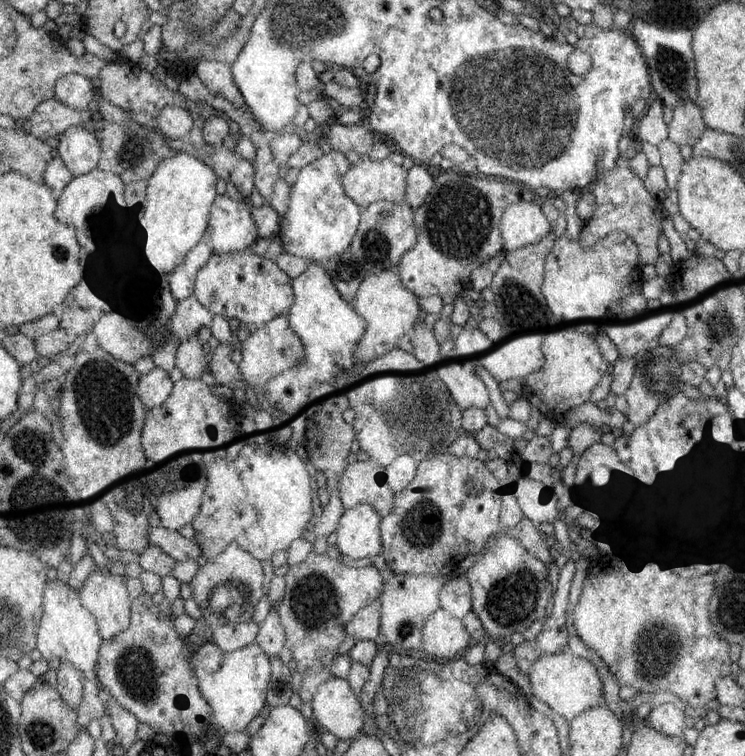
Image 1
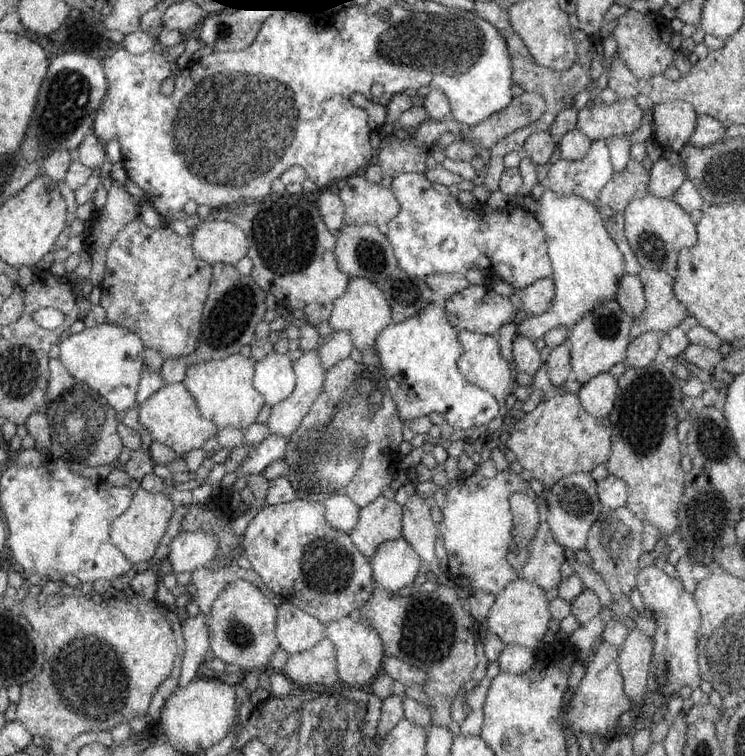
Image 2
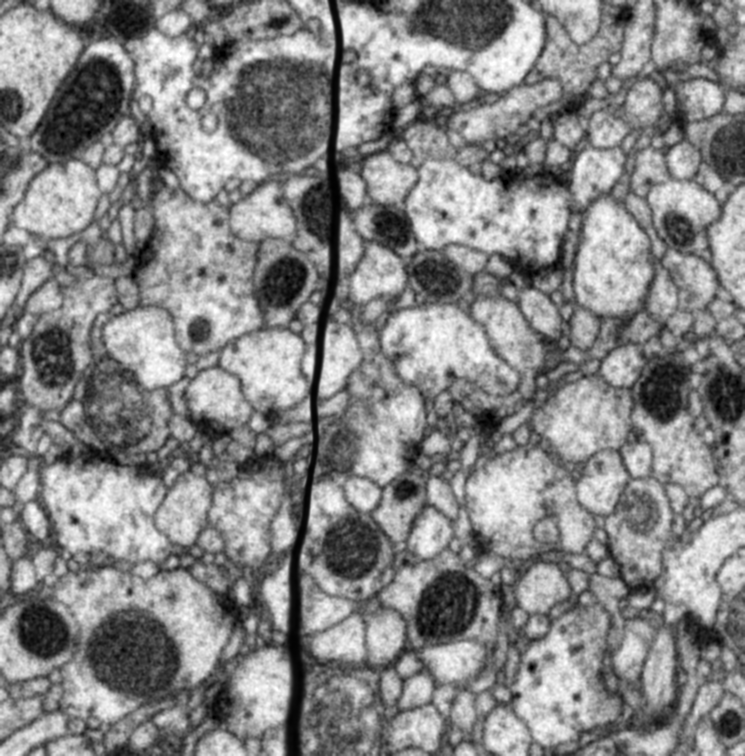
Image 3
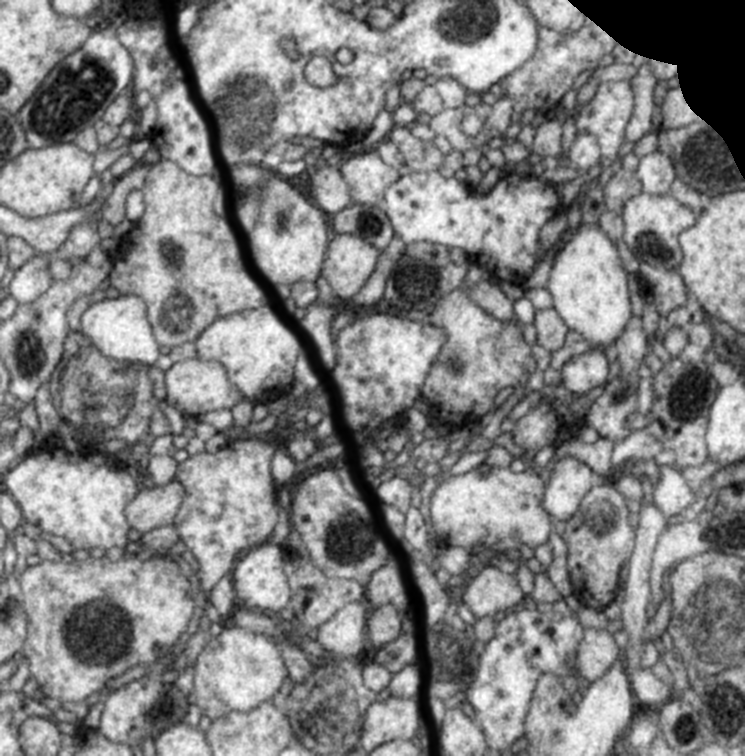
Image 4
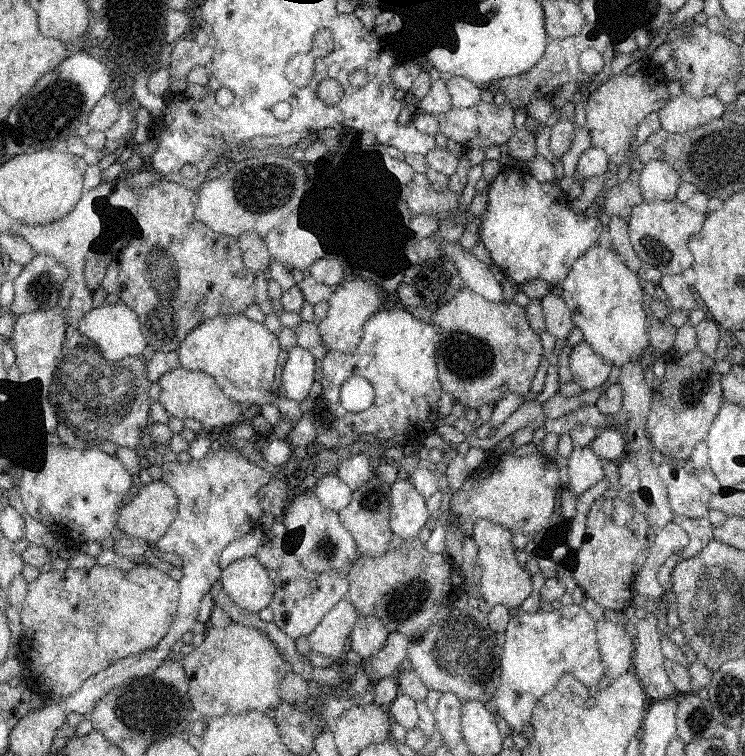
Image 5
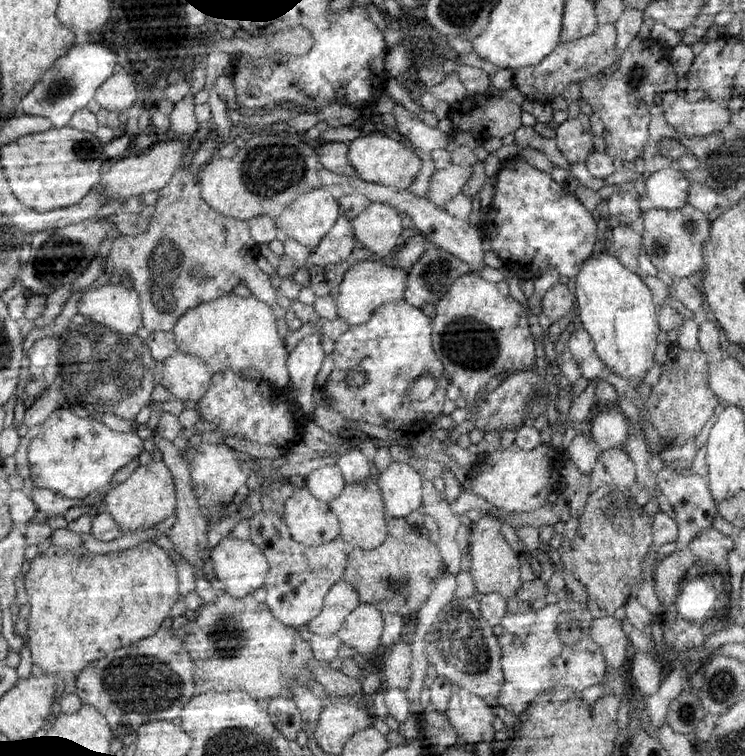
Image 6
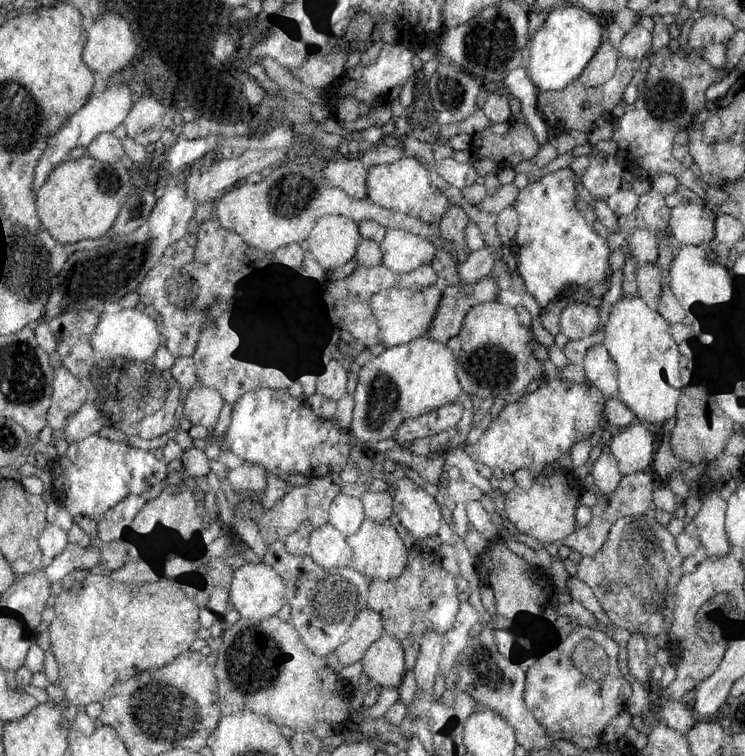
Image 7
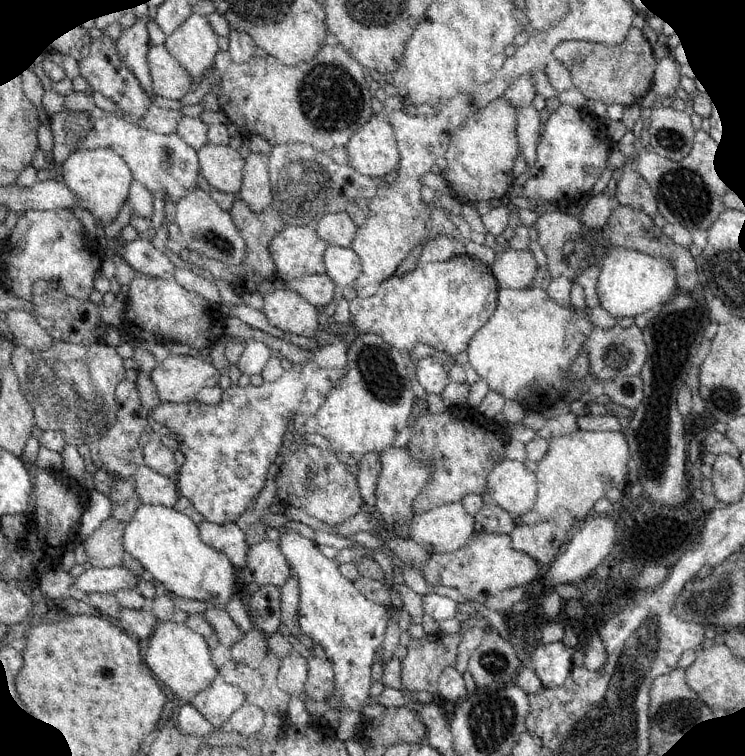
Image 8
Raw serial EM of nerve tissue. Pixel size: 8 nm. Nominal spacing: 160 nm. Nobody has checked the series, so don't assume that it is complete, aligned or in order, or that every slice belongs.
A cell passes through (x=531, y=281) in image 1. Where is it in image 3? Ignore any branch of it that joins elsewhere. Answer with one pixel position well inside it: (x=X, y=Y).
(x=285, y=278)

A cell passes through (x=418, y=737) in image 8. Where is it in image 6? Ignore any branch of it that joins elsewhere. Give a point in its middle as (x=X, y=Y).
(x=582, y=59)

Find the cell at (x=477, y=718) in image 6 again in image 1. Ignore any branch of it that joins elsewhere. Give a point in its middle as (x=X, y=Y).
(x=286, y=731)

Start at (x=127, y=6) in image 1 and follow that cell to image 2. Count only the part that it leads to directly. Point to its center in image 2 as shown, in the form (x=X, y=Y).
(x=639, y=37)

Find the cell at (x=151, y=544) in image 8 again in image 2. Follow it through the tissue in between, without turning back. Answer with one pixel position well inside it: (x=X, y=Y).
(x=588, y=266)

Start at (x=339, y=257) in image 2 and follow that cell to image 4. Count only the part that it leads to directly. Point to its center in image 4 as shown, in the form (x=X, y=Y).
(x=369, y=222)

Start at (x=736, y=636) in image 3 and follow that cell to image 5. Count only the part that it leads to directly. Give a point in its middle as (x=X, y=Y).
(x=718, y=615)

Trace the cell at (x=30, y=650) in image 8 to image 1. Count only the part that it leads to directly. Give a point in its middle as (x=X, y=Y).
(x=0, y=254)

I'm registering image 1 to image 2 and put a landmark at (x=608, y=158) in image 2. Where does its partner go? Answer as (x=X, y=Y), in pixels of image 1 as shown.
(x=134, y=139)

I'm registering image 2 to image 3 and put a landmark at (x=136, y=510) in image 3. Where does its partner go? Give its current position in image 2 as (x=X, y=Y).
(x=96, y=530)

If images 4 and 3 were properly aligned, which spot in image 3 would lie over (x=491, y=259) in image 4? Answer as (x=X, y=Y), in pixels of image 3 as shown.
(x=518, y=257)

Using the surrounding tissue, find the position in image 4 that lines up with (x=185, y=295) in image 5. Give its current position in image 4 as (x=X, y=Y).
(x=201, y=289)

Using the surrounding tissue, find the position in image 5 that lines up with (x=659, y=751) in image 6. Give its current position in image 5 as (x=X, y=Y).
(x=670, y=754)

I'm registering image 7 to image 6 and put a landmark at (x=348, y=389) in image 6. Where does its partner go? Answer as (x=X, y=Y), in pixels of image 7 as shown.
(x=371, y=417)

